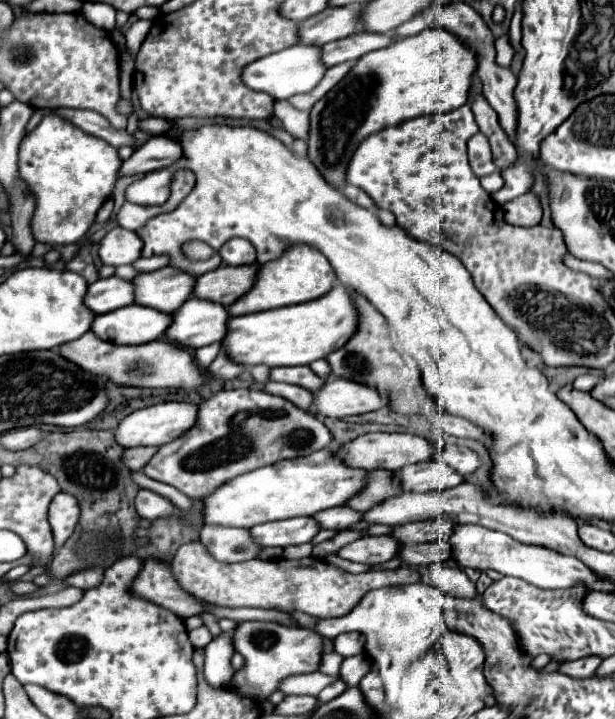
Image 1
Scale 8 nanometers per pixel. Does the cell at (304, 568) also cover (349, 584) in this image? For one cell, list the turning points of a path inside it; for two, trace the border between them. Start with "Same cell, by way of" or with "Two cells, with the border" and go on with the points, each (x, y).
Same cell, by way of (332, 591)

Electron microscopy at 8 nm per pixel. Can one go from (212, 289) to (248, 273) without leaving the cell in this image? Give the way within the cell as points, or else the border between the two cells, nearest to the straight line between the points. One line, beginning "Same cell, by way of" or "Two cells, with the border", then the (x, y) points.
Same cell, by way of (229, 277)

